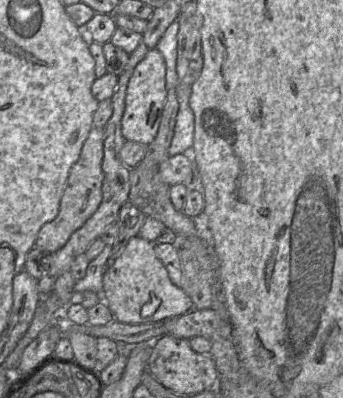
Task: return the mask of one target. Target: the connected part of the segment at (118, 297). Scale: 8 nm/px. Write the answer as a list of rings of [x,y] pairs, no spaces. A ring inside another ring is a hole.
[[[141,236],[129,240],[118,258],[103,275],[103,299],[114,320],[127,324],[162,322],[193,310],[186,292],[170,279],[168,271],[156,256],[155,244]]]

